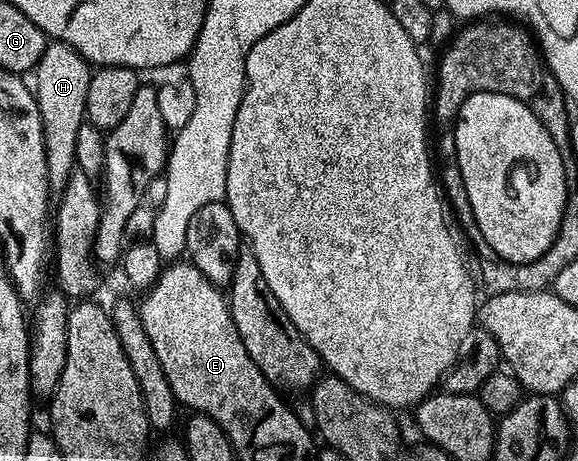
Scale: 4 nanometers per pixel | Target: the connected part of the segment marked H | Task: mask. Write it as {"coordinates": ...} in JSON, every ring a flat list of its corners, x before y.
{"coordinates":[[47,41,44,52,32,74,34,99,40,108,40,120,44,124,44,148,48,160,48,180,51,191,61,192,68,184,69,174,76,169,76,136,86,122,88,104,88,84,92,73,91,63,87,62,76,48,63,42]]}

